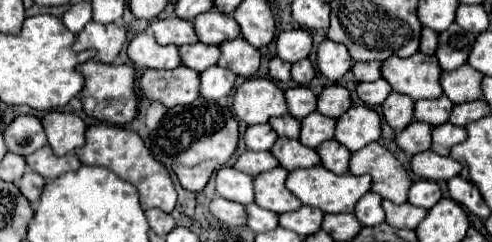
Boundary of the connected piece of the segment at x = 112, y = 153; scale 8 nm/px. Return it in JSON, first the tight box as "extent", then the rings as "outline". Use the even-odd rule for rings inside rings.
{"extent":[77,124,177,212],"outline":[[[111,124],[89,126],[85,132],[85,146],[77,150],[77,158],[81,160],[81,164],[87,164],[87,166],[91,164],[91,166],[111,168],[111,172],[115,172],[119,178],[131,182],[141,196],[143,210],[159,208],[163,212],[171,212],[175,208],[177,192],[173,188],[171,176],[167,168],[151,156],[151,152],[147,150],[147,146],[143,144],[137,132],[121,128],[121,126],[111,126]]]}

